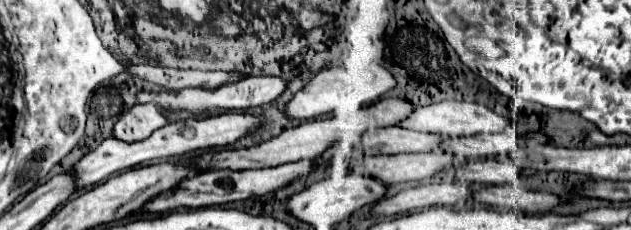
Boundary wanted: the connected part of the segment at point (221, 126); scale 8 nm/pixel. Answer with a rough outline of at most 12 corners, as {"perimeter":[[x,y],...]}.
{"perimeter":[[261,115],[193,117],[143,141],[107,137],[75,163],[77,187],[259,129]]}

